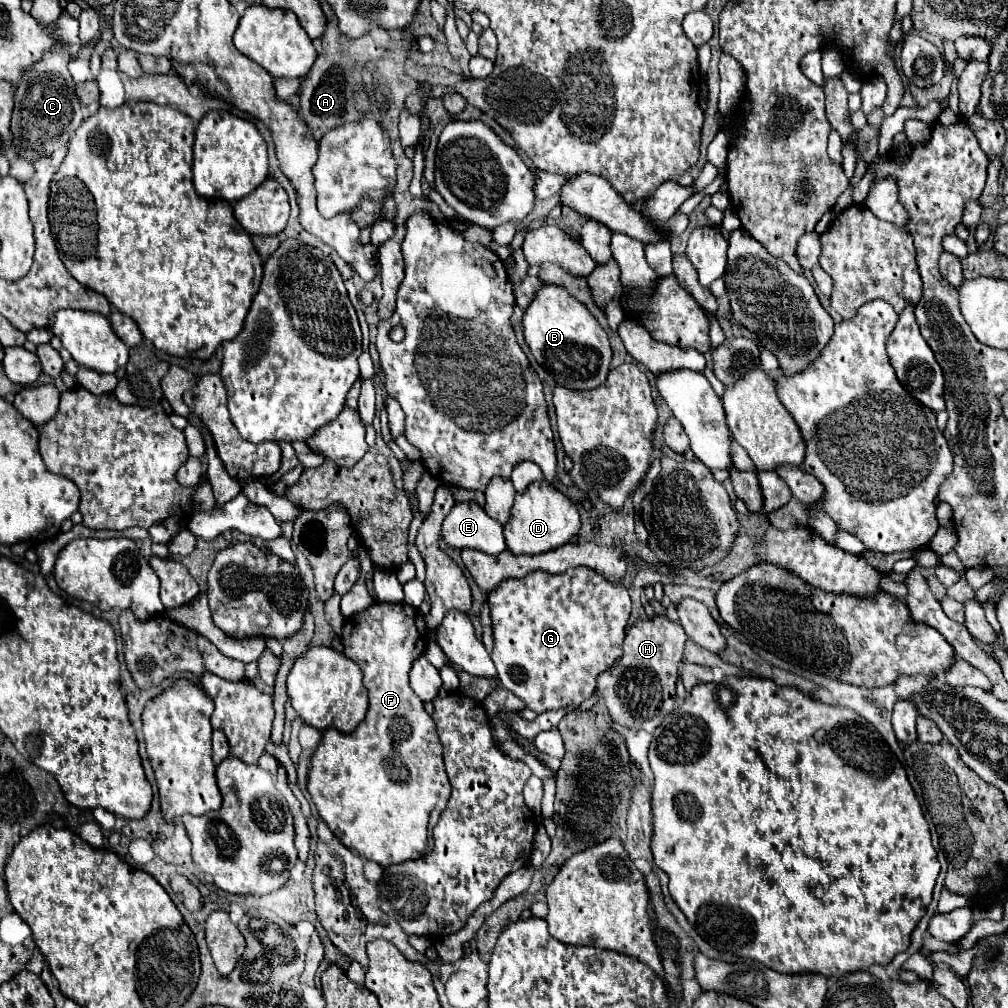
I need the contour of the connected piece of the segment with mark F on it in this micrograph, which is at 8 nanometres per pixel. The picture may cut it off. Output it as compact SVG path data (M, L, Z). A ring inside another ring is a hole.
M376 602L370 608L346 618L342 628L342 644L344 654L356 662L364 674L370 706L366 718L354 732L342 734L334 728L322 732L320 746L312 756L306 788L318 808L320 818L346 848L380 866L392 866L418 858L428 850L430 814L432 810L444 810L450 798L450 782L444 770L442 744L436 732L436 724L426 714L422 700L414 696L414 690L408 684L410 664L426 650L428 628L418 608L404 602Z

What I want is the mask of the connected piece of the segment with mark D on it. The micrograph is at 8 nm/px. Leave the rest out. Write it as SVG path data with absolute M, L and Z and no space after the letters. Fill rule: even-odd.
M542 480L530 484L530 490L524 494L516 494L512 506L512 520L504 526L506 548L514 554L542 554L554 548L560 548L578 534L580 530L580 514L570 498L566 498L554 484Z

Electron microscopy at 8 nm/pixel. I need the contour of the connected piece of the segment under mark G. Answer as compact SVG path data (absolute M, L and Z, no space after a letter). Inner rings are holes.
M576 566L562 574L532 572L524 578L502 582L498 590L488 594L494 650L492 660L502 686L518 696L526 708L536 714L560 708L578 708L596 690L596 678L622 656L624 628L630 616L630 596L620 582L610 582L594 568Z

